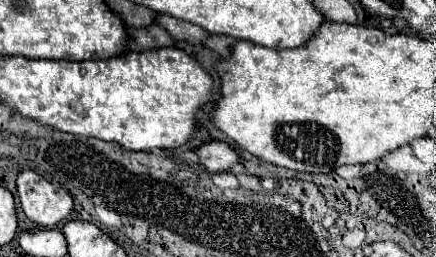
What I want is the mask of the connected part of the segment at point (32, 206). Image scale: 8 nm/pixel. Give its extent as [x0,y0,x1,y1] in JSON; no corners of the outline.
[17,171,73,227]

